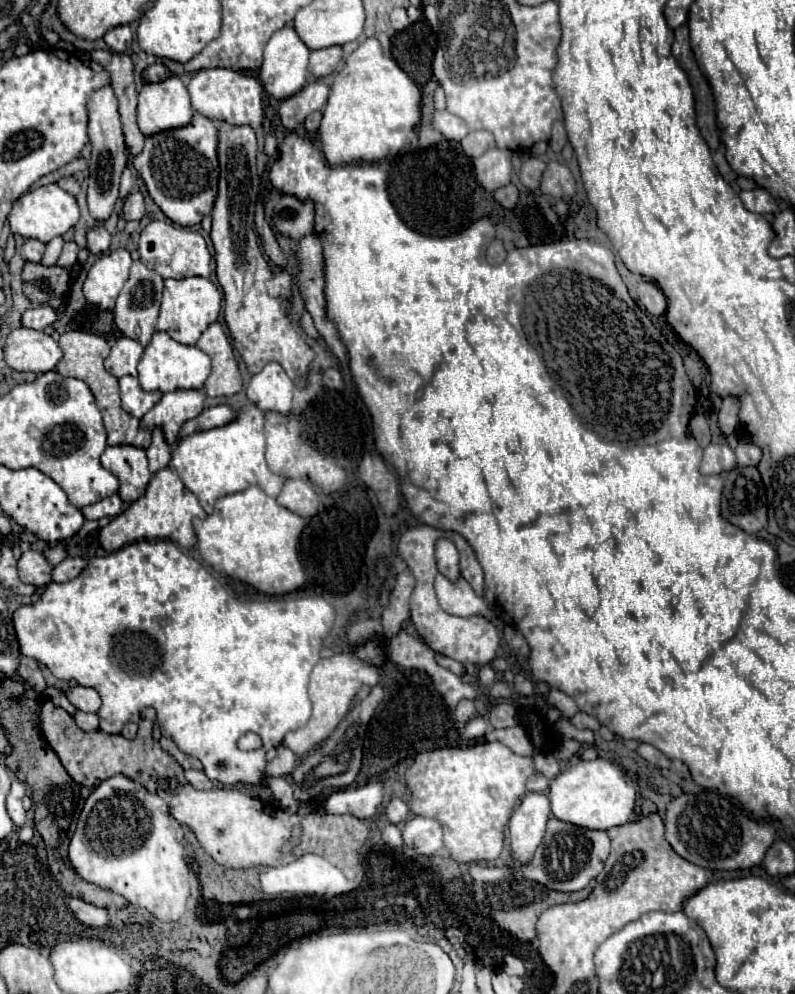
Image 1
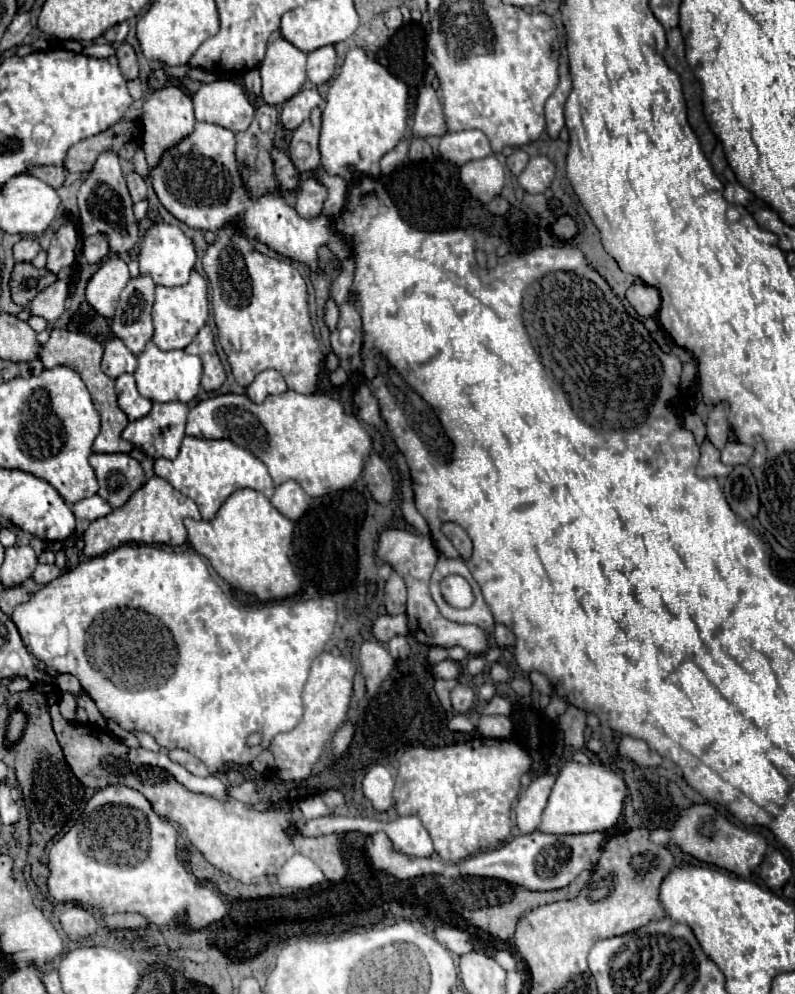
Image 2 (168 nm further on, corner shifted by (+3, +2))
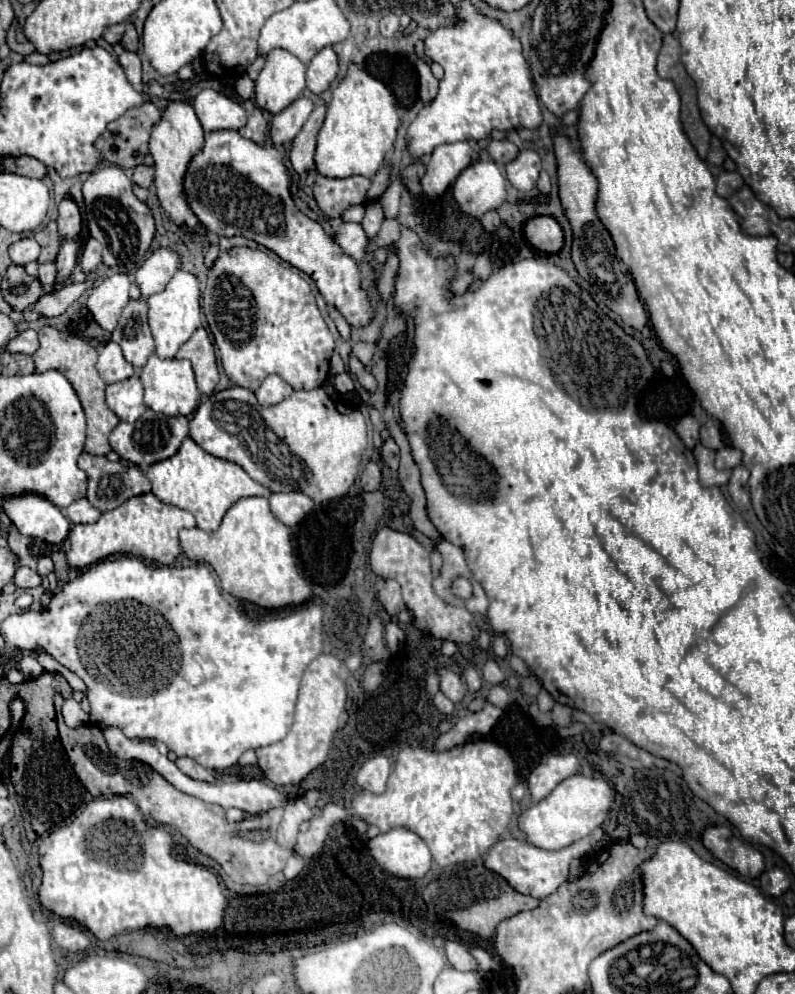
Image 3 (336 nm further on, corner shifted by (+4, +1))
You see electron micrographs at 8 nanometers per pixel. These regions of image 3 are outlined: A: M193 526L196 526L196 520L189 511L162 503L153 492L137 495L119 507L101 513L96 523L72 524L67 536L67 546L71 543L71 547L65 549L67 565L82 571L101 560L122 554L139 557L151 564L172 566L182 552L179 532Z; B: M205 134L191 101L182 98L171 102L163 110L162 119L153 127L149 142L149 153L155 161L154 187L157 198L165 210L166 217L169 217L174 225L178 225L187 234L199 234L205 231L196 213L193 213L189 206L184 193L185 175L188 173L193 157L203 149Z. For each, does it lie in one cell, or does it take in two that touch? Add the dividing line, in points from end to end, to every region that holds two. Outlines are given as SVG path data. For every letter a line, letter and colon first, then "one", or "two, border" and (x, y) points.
A: one
B: one

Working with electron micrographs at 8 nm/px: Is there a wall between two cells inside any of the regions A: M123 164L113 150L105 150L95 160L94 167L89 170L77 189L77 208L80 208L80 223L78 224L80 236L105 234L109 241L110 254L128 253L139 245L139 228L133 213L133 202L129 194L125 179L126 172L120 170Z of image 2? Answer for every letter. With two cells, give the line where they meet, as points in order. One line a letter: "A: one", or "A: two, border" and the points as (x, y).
A: one

